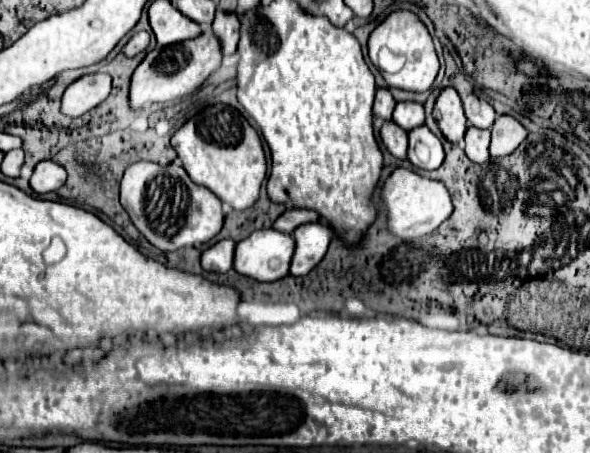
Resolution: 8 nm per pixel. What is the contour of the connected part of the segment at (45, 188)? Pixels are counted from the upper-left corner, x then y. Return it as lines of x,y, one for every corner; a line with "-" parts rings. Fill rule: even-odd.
44,160
34,168
34,174
30,178
30,186
36,194
48,194
58,190
62,184
66,182
66,170
52,162
52,160

